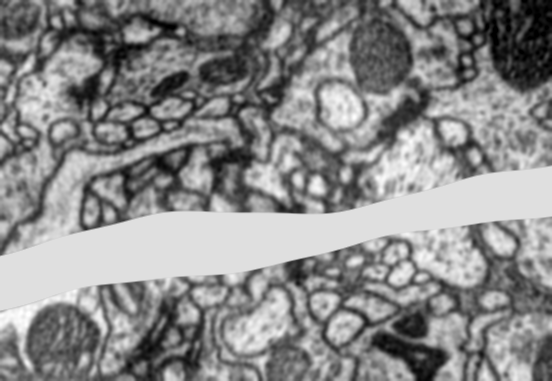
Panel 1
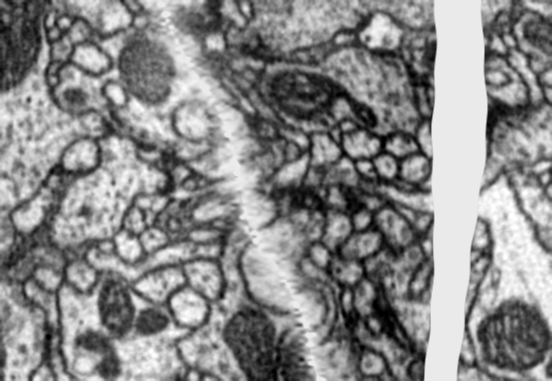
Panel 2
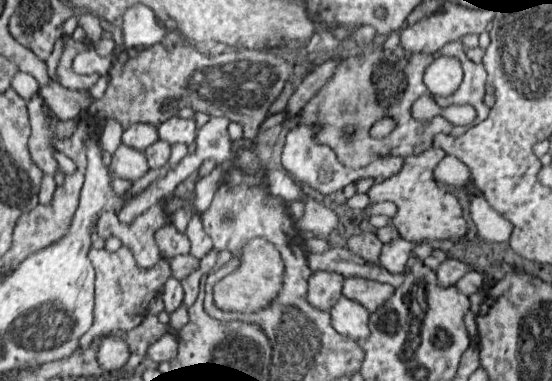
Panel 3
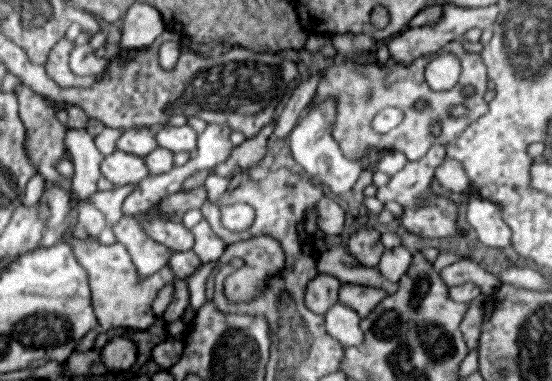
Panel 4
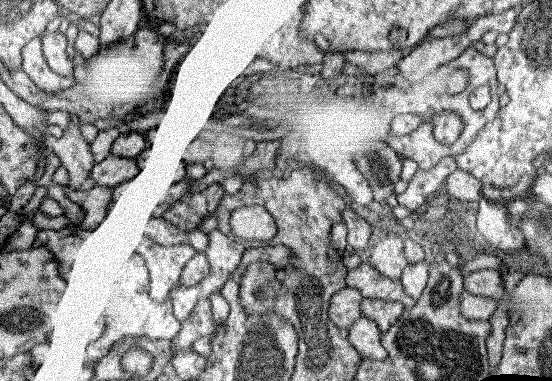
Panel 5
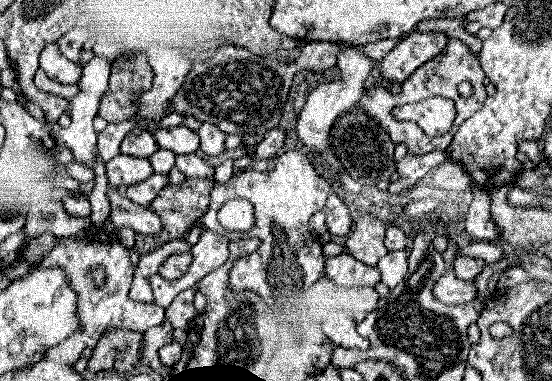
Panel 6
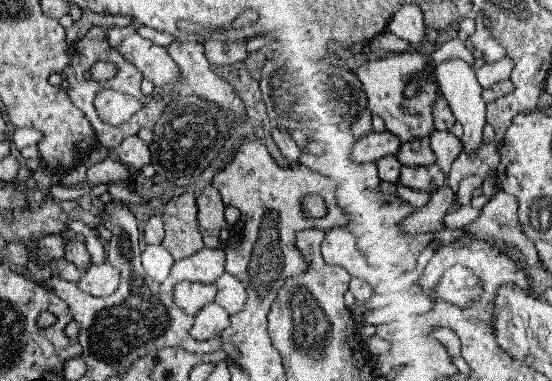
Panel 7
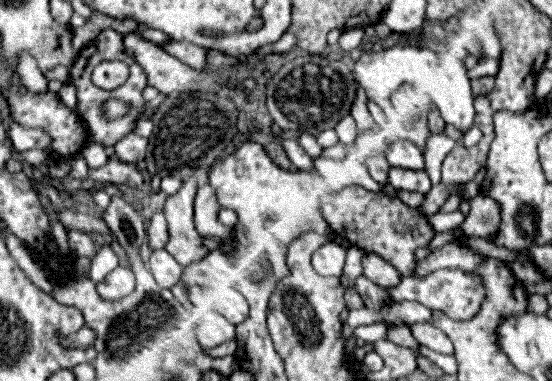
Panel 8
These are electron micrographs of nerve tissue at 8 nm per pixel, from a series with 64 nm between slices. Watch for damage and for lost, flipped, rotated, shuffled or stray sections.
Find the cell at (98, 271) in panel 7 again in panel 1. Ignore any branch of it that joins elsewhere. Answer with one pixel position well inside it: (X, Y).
(492, 299)

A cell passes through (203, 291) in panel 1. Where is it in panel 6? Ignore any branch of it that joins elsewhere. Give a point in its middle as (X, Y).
(175, 267)

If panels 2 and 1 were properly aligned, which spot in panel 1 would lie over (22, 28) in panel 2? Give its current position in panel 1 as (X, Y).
(509, 34)

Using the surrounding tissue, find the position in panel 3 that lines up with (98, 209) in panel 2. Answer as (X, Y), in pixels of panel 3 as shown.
(428, 218)

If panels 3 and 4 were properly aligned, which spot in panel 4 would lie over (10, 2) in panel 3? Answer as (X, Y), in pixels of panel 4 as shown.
(8, 6)

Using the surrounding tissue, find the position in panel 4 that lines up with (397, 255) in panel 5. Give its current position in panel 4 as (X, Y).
(376, 242)

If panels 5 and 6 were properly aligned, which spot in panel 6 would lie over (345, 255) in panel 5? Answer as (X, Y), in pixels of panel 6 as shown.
(321, 242)

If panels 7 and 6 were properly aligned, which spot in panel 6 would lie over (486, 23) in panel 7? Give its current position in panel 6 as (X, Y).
(67, 16)

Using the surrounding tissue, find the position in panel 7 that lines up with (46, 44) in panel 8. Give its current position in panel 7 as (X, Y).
(35, 40)

